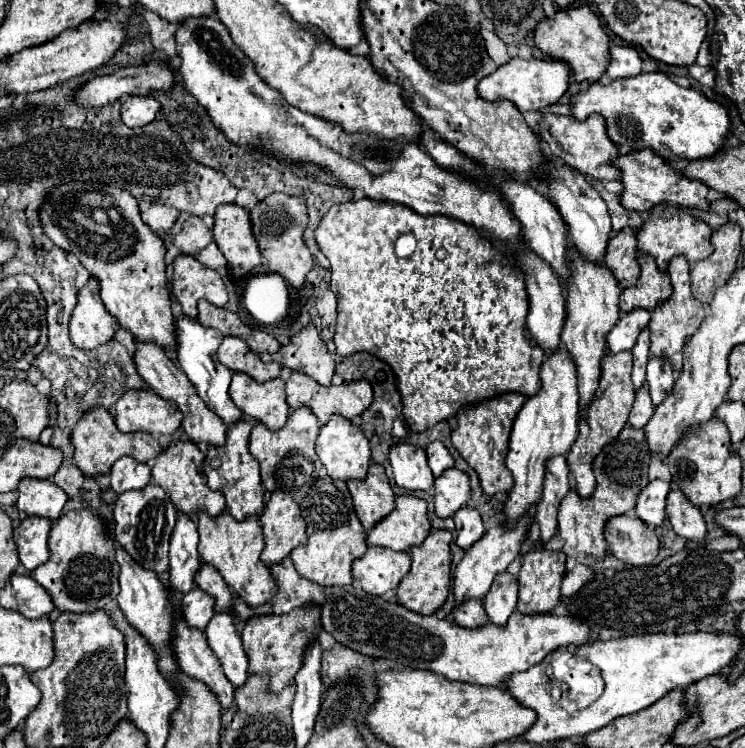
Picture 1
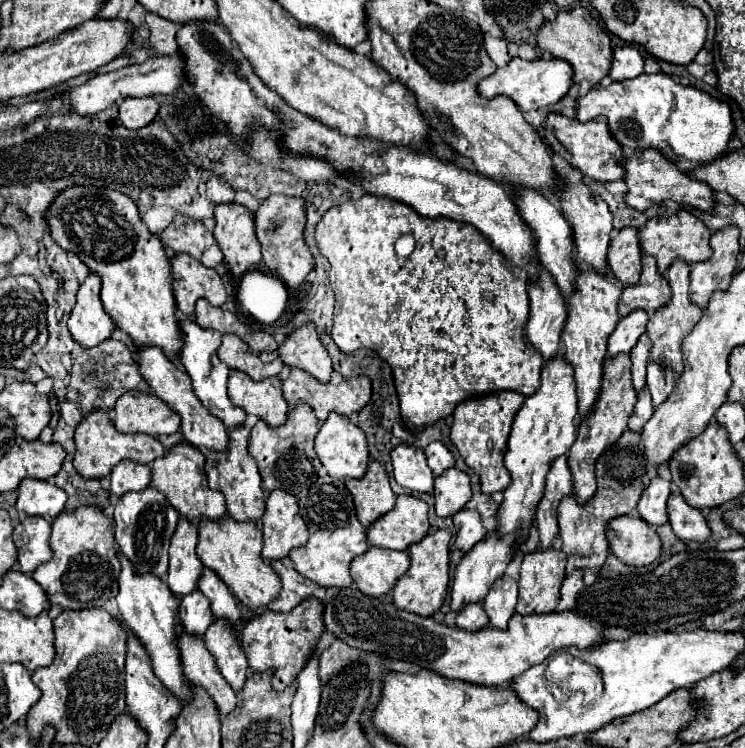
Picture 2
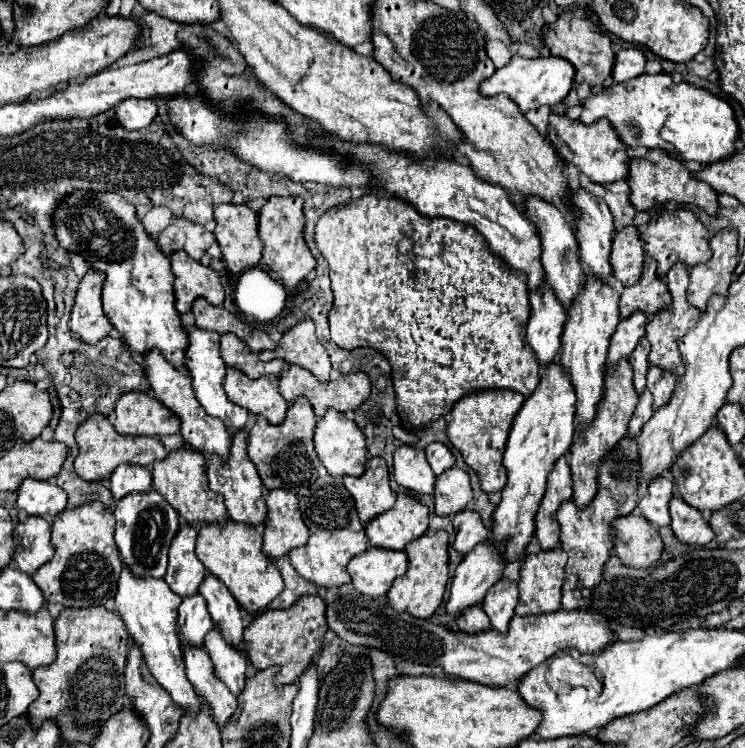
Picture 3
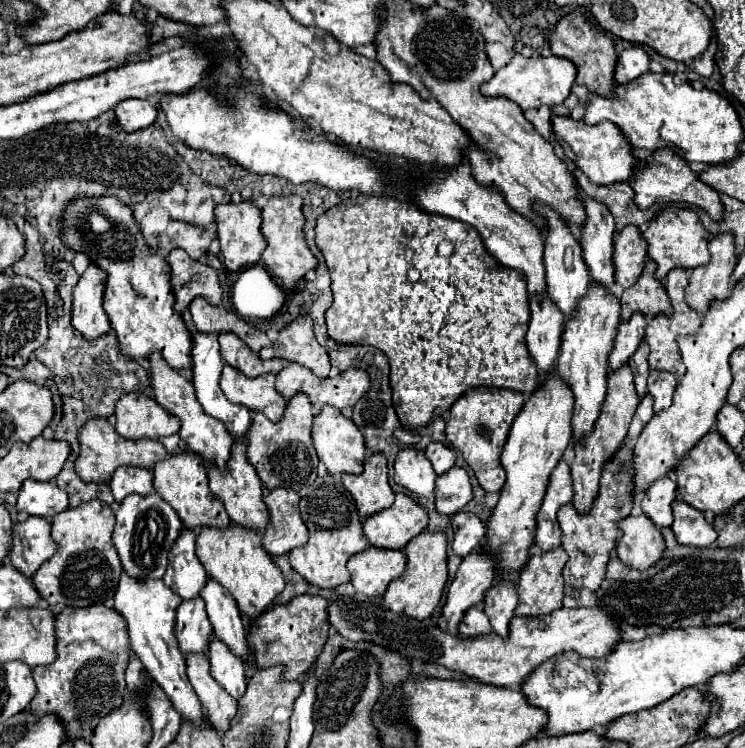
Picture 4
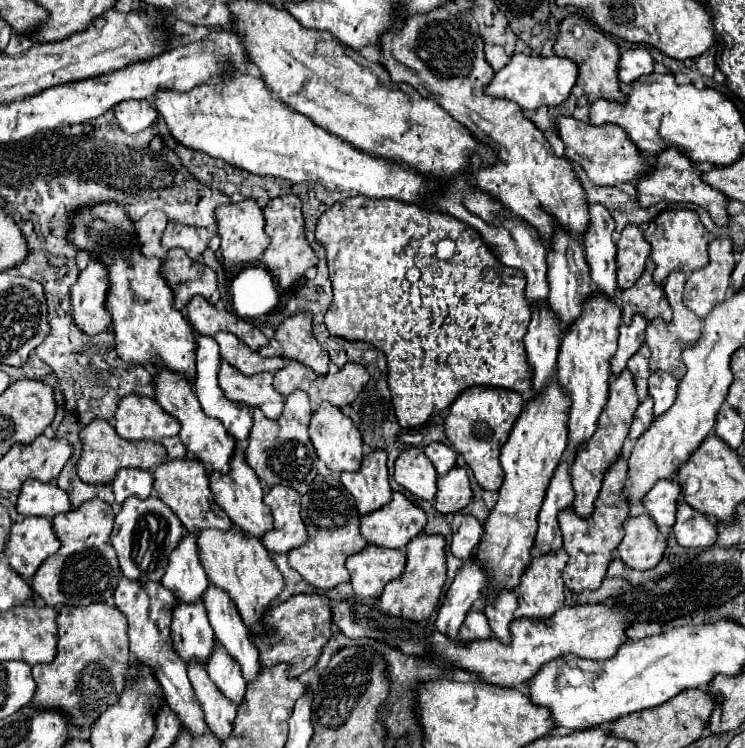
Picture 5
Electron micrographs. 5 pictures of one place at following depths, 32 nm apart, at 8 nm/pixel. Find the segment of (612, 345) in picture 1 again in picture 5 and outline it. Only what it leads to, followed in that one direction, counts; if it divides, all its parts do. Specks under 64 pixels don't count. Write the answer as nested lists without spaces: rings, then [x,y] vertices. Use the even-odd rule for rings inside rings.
[[[634,316],[632,324],[622,324],[620,326],[620,338],[618,338],[618,350],[612,358],[612,374],[618,376],[628,360],[640,350],[640,346],[644,344],[644,330],[648,326],[648,320],[644,320],[644,316]]]

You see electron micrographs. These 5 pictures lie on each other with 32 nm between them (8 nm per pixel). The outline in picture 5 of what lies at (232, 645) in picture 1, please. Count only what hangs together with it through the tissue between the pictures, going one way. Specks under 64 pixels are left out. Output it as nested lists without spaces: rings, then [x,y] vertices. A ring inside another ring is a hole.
[[[216,646],[210,662],[208,662],[208,676],[218,686],[218,690],[236,706],[244,700],[246,682],[242,678],[240,666],[224,652],[222,646]]]

